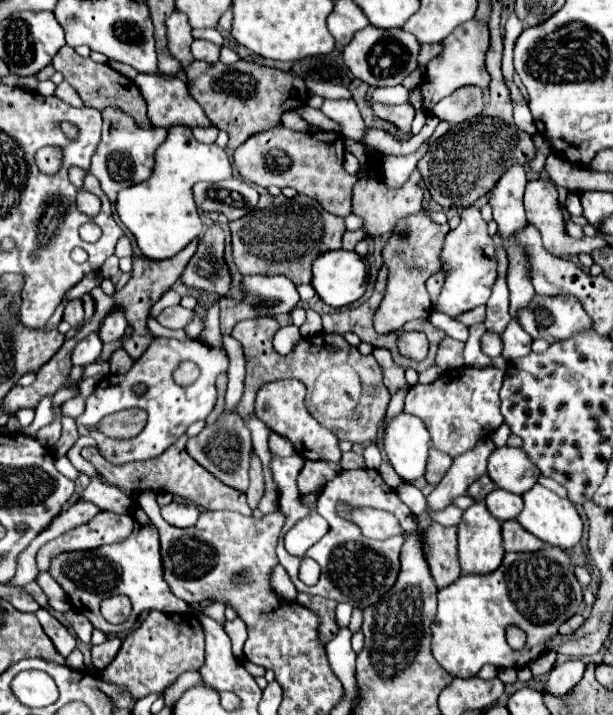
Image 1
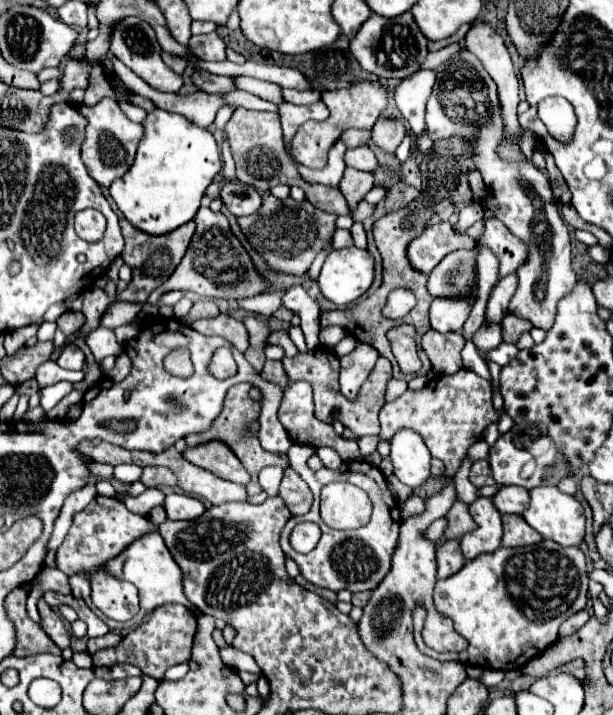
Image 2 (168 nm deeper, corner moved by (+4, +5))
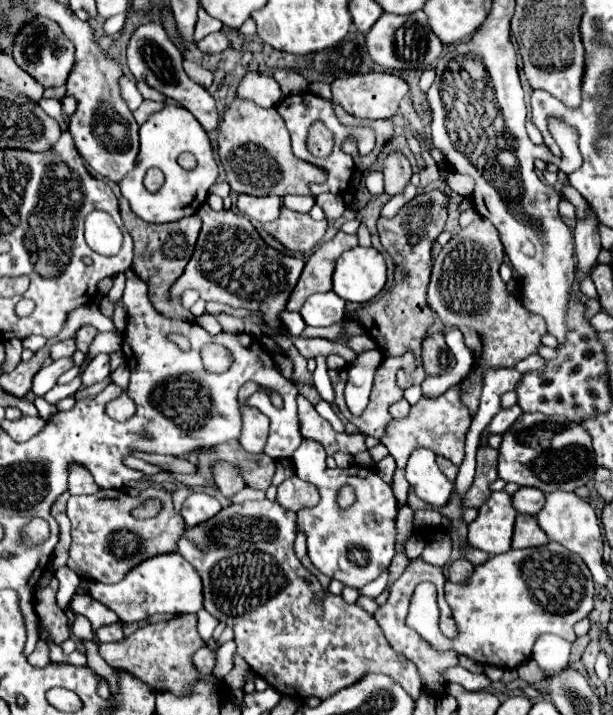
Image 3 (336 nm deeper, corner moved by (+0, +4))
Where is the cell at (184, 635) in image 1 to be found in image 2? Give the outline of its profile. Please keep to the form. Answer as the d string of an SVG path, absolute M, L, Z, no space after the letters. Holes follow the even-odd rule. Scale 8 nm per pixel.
M164 604L152 612L146 624L138 626L128 636L124 636L118 646L100 650L100 654L94 654L92 660L94 666L114 666L120 662L130 662L138 666L146 676L154 680L162 680L164 672L170 666L190 660L194 634L196 634L196 614L180 604Z

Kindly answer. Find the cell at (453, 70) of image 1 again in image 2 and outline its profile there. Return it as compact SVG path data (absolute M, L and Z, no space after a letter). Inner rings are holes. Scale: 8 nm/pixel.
M420 70L410 78L404 78L394 90L396 106L402 112L402 116L410 122L410 128L416 136L424 132L424 106L428 102L434 82L436 82L434 70Z

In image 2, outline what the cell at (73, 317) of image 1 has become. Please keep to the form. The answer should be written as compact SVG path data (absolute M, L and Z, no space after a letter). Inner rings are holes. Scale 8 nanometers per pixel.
M68 310L68 312L64 312L64 314L58 318L58 328L60 328L66 336L74 336L74 334L78 334L78 330L84 326L84 322L86 322L86 318L84 318L82 312L72 312L72 310Z

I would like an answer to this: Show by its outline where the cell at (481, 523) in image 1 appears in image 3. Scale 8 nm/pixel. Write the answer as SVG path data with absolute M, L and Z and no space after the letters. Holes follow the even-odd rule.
M504 491L492 493L478 509L478 517L468 525L468 545L488 555L506 553L510 549L516 515L510 495Z

